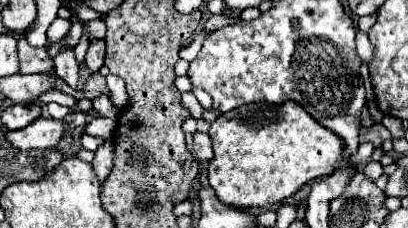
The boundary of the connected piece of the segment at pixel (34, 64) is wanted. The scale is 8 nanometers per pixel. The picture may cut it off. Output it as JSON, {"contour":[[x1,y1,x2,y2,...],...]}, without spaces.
{"contour":[[24,36,18,38,18,60,20,60,20,74,44,73,52,68,52,60,48,58,46,48,30,46]]}

